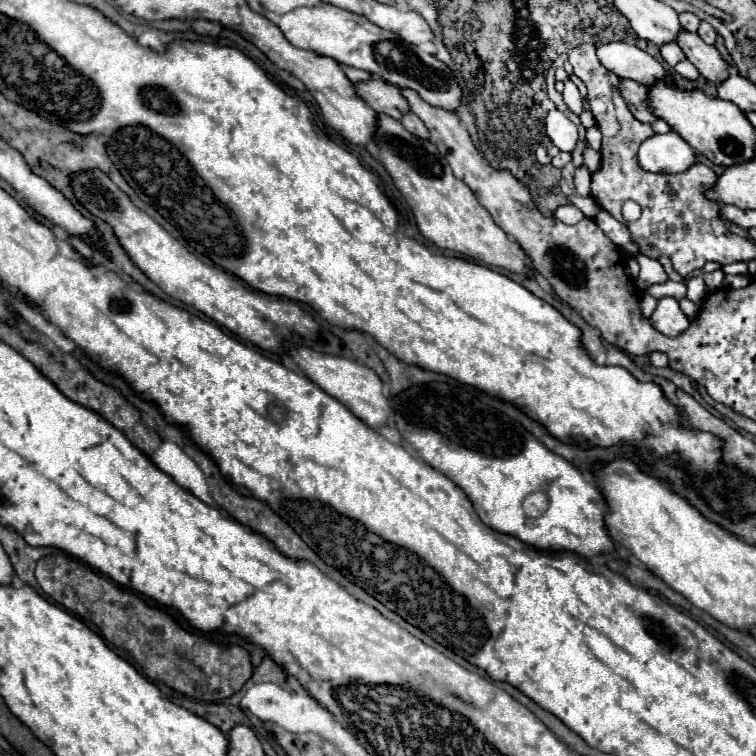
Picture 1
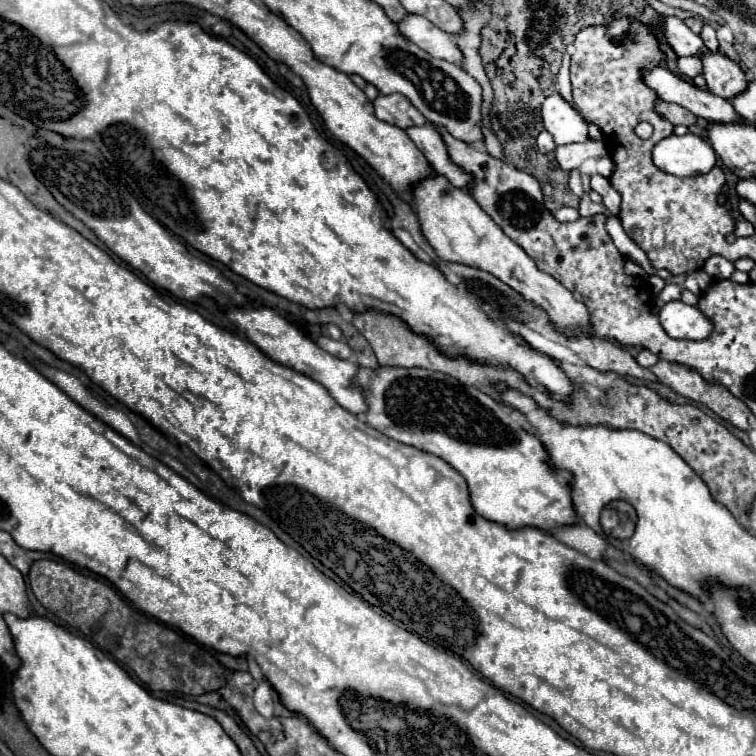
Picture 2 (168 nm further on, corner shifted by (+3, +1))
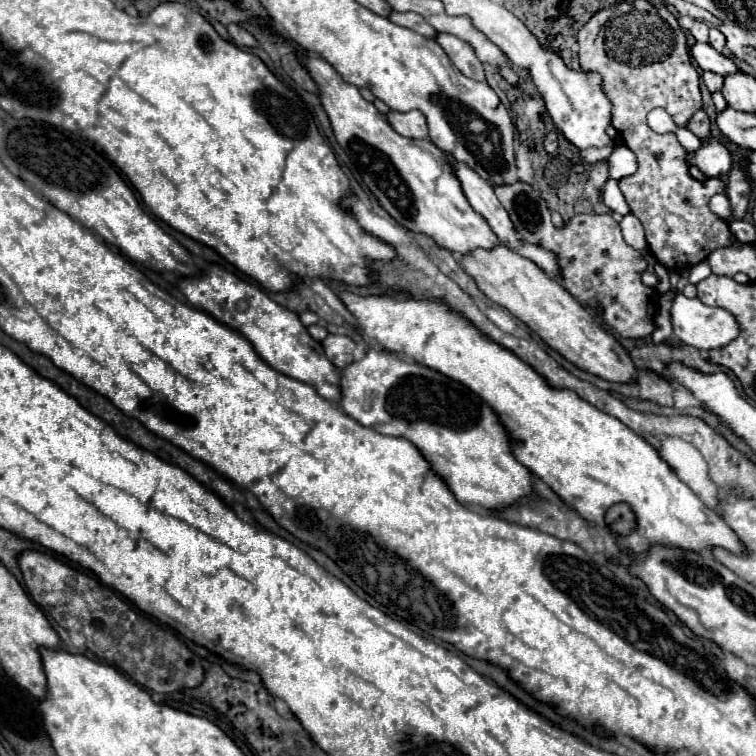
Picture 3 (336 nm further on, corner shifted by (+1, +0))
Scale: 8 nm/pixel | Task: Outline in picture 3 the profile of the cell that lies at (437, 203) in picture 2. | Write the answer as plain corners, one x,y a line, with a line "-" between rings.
499,243
491,249
475,249
459,255
459,265
469,273
479,289
497,305
509,309
531,331
535,331
549,347
559,351
565,359
583,371
599,375
607,381
631,381
635,377
635,363
621,343
597,323
587,309
571,297
555,279
551,279
533,261
521,257
517,251

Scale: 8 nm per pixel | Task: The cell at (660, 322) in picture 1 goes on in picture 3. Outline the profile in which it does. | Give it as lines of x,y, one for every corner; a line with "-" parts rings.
677,293
673,299
673,307
671,307
671,325
673,325
673,337
683,341
685,345
691,345
695,349
719,349
725,347
731,339
735,339
739,335
739,327
735,317
721,309
721,307
709,307
705,303
701,303
699,299
689,299
683,293

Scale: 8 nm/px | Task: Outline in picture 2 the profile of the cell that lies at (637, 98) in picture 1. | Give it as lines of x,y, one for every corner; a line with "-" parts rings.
657,100
657,112
663,114
671,124
683,124
683,126
691,128
697,122
695,114
683,106
679,106
679,104
669,104
669,102

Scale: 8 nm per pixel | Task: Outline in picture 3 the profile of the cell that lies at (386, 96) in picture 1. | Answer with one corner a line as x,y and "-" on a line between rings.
417,109
405,111
405,113
389,111
387,119
399,135
413,137
413,139
427,139
427,121
421,111
417,111

